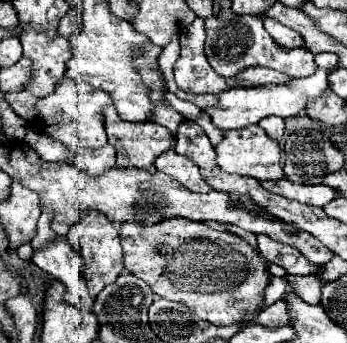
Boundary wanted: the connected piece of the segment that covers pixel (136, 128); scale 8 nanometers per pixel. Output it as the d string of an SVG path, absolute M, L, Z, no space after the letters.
M107 105L103 109L103 117L105 117L105 131L109 137L109 143L115 147L117 151L117 165L119 167L135 167L135 169L143 169L147 173L155 173L155 165L153 161L167 149L171 149L171 133L153 121L141 121L141 123L131 123L131 121L123 121L117 113L117 109L113 105Z

